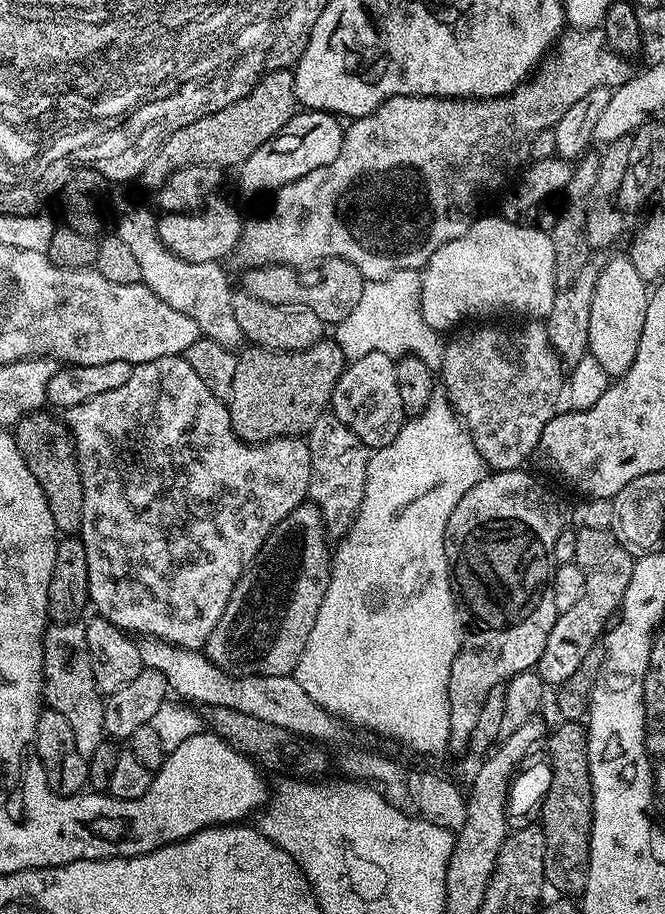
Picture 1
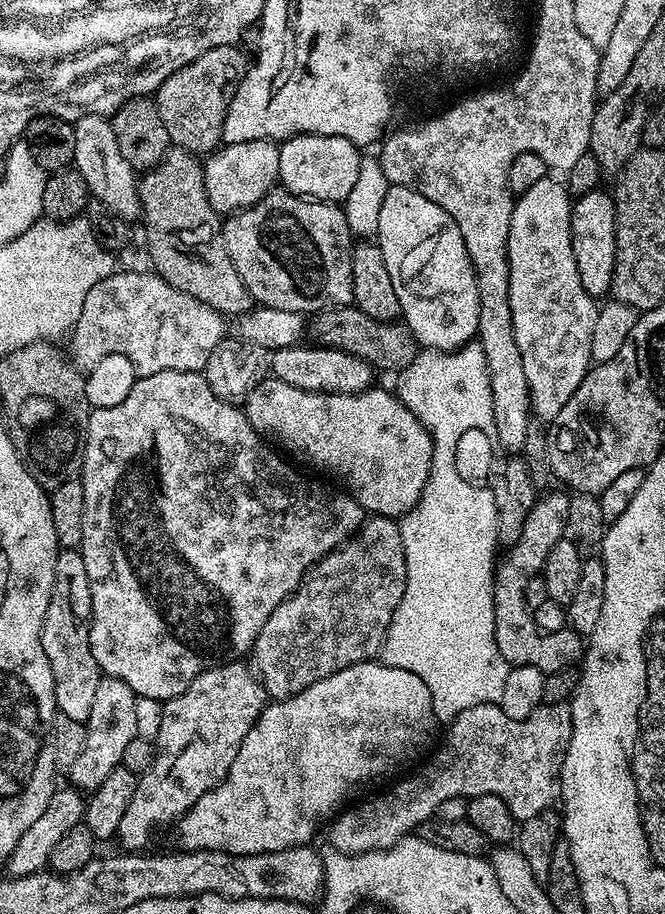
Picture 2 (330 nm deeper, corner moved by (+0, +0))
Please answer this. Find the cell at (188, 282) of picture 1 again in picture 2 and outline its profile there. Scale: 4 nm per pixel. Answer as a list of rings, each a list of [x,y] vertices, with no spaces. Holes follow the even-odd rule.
[[[83,116],[74,124],[74,167],[86,178],[89,193],[108,207],[108,211],[129,222],[141,215],[138,173],[118,150],[112,121],[106,116]]]

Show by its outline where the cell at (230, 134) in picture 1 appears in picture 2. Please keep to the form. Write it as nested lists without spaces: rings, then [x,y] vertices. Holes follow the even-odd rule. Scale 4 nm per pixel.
[[[232,42],[214,45],[200,57],[175,70],[154,93],[158,114],[161,115],[174,146],[182,142],[182,146],[184,144],[186,147],[190,146],[191,153],[202,156],[215,151],[223,141],[222,126],[225,125],[226,110],[230,106],[236,87],[240,85],[240,80],[248,73],[250,67],[249,53],[247,56],[242,49],[235,46],[236,44]]]

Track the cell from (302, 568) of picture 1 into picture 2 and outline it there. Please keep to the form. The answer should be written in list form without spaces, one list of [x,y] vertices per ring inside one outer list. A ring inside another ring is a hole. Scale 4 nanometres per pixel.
[[[247,663],[222,664],[200,672],[182,694],[163,701],[162,727],[156,735],[153,765],[138,776],[134,798],[118,822],[115,839],[125,853],[140,854],[163,824],[185,816],[210,790],[224,781],[246,734],[266,707],[266,693]]]

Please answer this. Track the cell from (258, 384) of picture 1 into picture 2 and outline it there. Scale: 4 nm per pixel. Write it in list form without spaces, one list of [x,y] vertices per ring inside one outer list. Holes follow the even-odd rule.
[[[337,306],[326,308],[315,313],[313,322],[310,324],[310,332],[317,336],[319,343],[325,348],[337,348],[343,352],[354,354],[362,358],[373,369],[385,368],[392,374],[398,374],[410,362],[414,362],[418,351],[416,339],[413,338],[411,330],[403,322],[385,322],[375,320],[355,306]]]

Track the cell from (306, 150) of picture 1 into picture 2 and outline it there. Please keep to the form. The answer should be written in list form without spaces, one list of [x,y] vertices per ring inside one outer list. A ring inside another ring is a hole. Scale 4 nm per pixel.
[[[318,134],[291,136],[279,145],[279,149],[279,183],[296,196],[339,205],[350,194],[354,182],[357,181],[362,152],[357,145],[346,138]]]

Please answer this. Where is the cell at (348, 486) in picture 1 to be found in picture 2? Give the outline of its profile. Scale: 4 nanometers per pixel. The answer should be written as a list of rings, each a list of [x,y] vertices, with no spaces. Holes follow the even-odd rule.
[[[369,515],[355,535],[308,569],[298,587],[270,614],[266,626],[262,626],[250,660],[265,693],[276,700],[285,700],[322,678],[330,678],[338,670],[346,670],[346,666],[379,657],[386,630],[405,590],[406,554],[399,523],[391,516]]]

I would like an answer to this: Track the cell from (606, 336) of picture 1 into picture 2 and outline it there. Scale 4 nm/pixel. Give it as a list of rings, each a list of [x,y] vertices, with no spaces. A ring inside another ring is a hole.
[[[601,190],[585,192],[575,197],[572,205],[572,245],[574,246],[574,262],[578,262],[578,278],[582,278],[582,290],[593,298],[604,298],[612,291],[614,278],[614,262],[616,261],[616,201]]]

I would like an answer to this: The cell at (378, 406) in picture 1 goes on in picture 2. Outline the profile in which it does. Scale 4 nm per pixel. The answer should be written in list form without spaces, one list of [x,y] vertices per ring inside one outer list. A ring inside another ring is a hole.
[[[301,342],[293,348],[277,348],[270,356],[270,372],[275,379],[286,382],[290,386],[298,386],[298,390],[307,392],[333,392],[334,394],[350,394],[366,392],[373,387],[374,369],[349,352],[337,348],[307,348],[307,343]]]

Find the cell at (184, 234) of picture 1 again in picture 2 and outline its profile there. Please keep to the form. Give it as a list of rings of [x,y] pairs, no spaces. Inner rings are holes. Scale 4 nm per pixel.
[[[274,140],[234,142],[216,148],[203,161],[206,198],[212,209],[218,214],[235,214],[254,206],[264,195],[273,191],[280,179],[279,153],[277,141]]]

